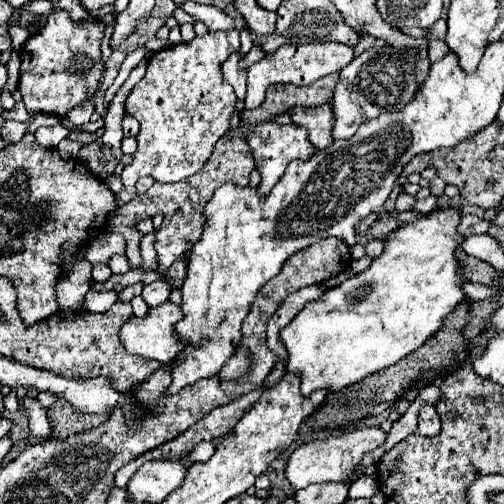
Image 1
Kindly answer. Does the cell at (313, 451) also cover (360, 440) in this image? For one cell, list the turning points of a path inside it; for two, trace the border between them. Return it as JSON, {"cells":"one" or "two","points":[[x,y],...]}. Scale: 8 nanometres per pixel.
{"cells":"one","points":[[337,443]]}

